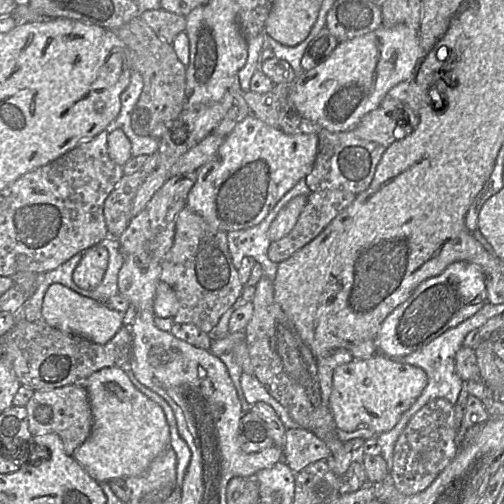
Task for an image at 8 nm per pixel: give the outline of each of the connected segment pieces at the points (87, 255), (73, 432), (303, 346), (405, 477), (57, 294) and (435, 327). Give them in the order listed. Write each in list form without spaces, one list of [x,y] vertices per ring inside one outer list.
[[[96,244],[83,253],[73,272],[73,281],[84,290],[94,290],[102,282],[109,263],[109,252]]]
[[[73,384],[52,390],[35,391],[25,406],[28,413],[29,431],[34,435],[55,433],[59,435],[68,456],[74,456],[76,450],[89,437],[93,425],[88,392],[83,384]]]
[[[267,277],[260,279],[252,304],[253,315],[245,330],[253,375],[269,394],[287,409],[291,418],[300,427],[311,431],[326,443],[329,448],[326,462],[337,478],[342,476],[354,460],[363,461],[364,453],[362,447],[357,451],[347,452],[344,443],[339,440],[329,402],[322,398],[316,357],[294,323],[275,301],[272,280]]]
[[[437,398],[417,411],[398,437],[393,452],[390,477],[396,489],[411,496],[424,491],[458,453],[455,443],[454,405]]]
[[[59,283],[50,285],[45,293],[42,319],[53,328],[82,336],[97,344],[110,341],[125,325],[125,315],[122,313],[111,309],[105,303],[82,296]]]
[[[469,262],[453,263],[440,275],[418,286],[404,303],[385,318],[375,338],[378,353],[389,358],[409,355],[473,316],[486,303],[487,291],[482,267]]]

